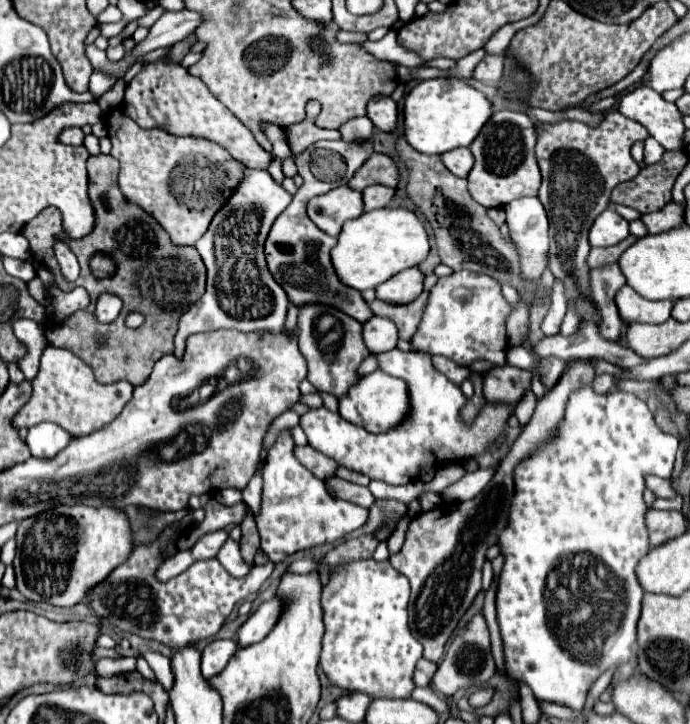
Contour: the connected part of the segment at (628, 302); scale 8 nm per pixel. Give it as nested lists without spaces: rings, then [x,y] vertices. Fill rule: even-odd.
[[[622,286],[616,294],[616,306],[622,320],[630,322],[644,322],[644,324],[662,324],[670,318],[672,300],[646,300],[630,286]]]

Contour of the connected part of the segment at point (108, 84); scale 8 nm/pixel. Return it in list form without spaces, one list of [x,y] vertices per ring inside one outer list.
[[[94,70],[92,80],[90,80],[90,92],[94,94],[104,94],[108,88],[112,88],[116,82],[120,80],[120,76],[108,74],[104,70]]]

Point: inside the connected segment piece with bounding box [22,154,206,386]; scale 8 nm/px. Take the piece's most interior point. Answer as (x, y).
(160, 280)

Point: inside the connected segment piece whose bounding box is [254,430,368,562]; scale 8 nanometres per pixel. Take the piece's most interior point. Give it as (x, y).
(297, 512)

